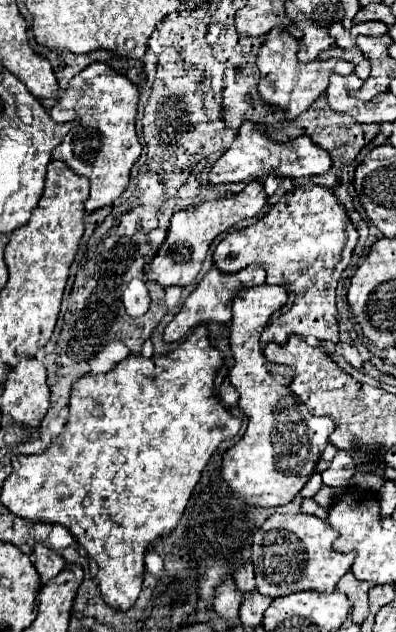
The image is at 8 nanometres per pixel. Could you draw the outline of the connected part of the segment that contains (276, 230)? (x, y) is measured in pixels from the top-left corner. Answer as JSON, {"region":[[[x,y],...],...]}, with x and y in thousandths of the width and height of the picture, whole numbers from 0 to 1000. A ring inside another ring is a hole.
{"region":[[[763,291],[747,294],[737,304],[717,307],[707,320],[697,320],[682,335],[641,351],[636,358],[621,358],[611,364],[576,367],[571,377],[545,389],[540,396],[540,421],[561,430],[601,430],[621,424],[626,418],[662,415],[672,424],[672,446],[677,449],[712,449],[727,459],[727,481],[697,497],[672,522],[662,525],[662,544],[697,541],[722,544],[732,528],[753,528],[758,535],[798,535],[798,538],[838,538],[854,541],[854,506],[848,506],[848,446],[859,434],[879,424],[889,399],[904,383],[904,367],[894,354],[879,345],[879,335],[843,310],[843,301],[798,294],[798,291]]]}

